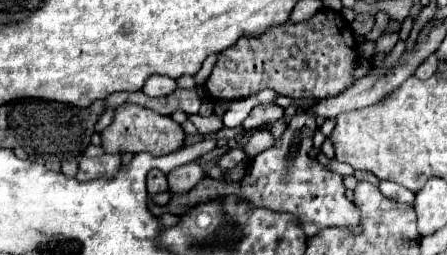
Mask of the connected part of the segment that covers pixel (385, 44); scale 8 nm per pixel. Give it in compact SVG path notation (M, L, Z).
M397 33L381 35L381 37L375 41L375 51L377 51L377 53L389 53L389 51L395 47L397 41L399 41L399 35L397 35Z

